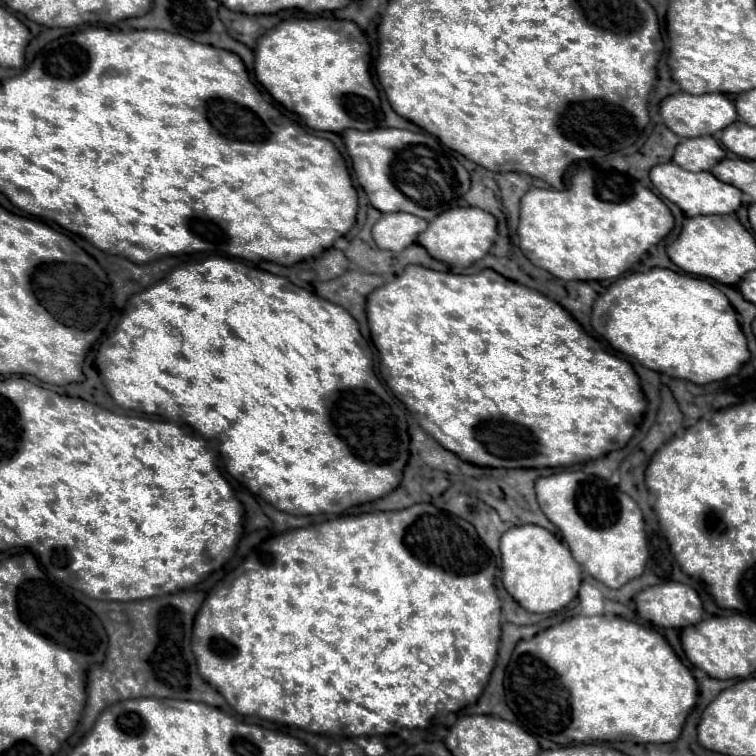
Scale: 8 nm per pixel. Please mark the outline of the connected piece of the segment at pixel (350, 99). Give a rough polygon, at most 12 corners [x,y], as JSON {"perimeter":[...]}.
{"perimeter":[[289,19],[255,77],[315,131],[379,125],[355,23]]}

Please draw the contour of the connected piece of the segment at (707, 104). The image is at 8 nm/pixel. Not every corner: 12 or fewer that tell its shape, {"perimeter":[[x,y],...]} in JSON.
{"perimeter":[[689,93],[661,101],[679,137],[715,135],[735,123],[737,95]]}

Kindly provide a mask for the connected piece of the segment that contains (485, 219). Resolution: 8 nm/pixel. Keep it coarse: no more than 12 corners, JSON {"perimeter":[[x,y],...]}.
{"perimeter":[[479,207],[443,211],[417,239],[447,265],[469,267],[497,237]]}

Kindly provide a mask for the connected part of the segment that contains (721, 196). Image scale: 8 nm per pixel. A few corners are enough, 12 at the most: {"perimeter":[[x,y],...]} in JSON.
{"perimeter":[[669,161],[651,169],[657,191],[687,217],[735,213],[743,193]]}

